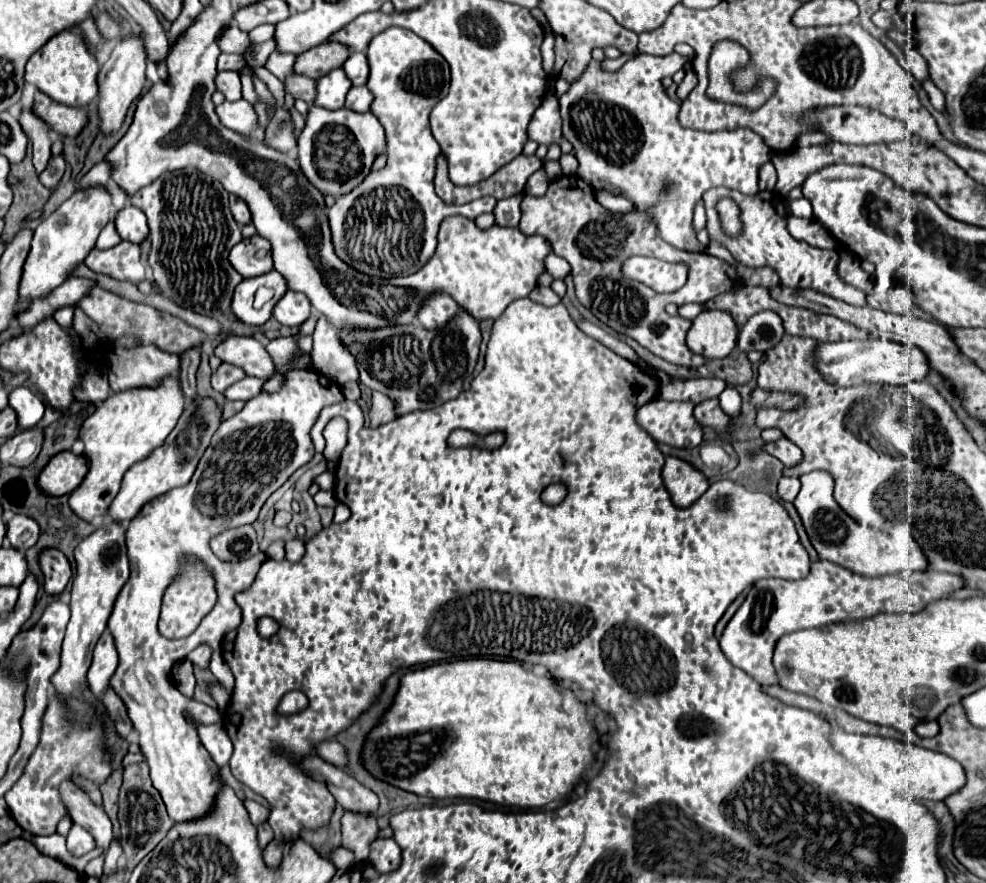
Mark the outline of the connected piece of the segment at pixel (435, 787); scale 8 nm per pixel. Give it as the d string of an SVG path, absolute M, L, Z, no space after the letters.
M470 658L436 662L407 672L399 682L393 704L367 734L361 760L373 778L417 796L439 800L479 798L501 806L543 808L567 796L593 764L593 738L597 734L585 718L585 704L571 690L561 694L553 686L553 678L535 676L519 662Z

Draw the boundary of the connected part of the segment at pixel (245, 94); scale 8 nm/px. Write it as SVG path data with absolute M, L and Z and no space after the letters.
M245 66L240 71L240 79L242 84L242 98L251 102L251 104L255 104L258 101L258 95L255 91L254 84L252 79L251 73L249 72L251 70L250 67Z

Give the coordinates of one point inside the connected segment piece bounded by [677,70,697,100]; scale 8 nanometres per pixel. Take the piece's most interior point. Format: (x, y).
(690, 80)

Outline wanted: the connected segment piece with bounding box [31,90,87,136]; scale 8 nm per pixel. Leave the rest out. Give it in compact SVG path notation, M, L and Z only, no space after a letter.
M39 90L35 92L31 110L35 110L35 114L41 120L45 120L51 130L63 136L77 136L87 122L87 114L83 108L71 108L71 106L57 104L55 100L51 100L47 94Z

